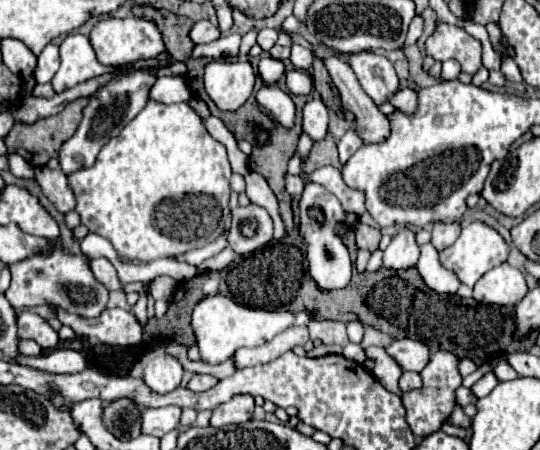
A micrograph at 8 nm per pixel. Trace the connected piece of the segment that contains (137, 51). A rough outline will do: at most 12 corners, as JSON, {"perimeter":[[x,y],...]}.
{"perimeter":[[103,18],[89,40],[97,60],[121,66],[167,52],[157,24]]}

